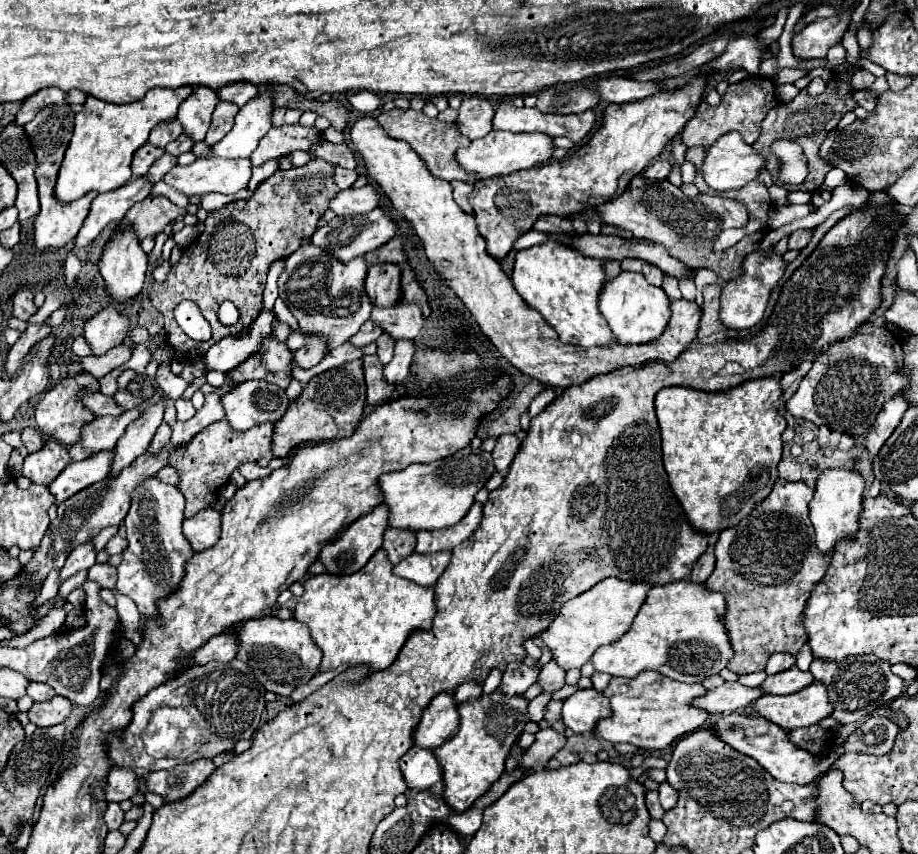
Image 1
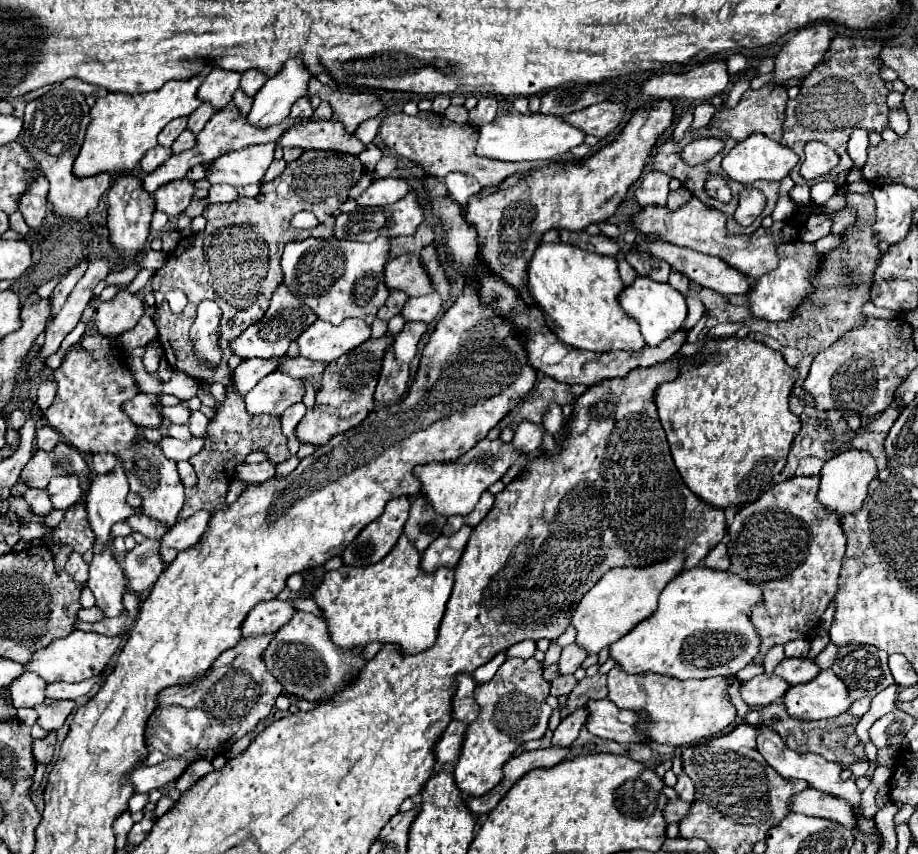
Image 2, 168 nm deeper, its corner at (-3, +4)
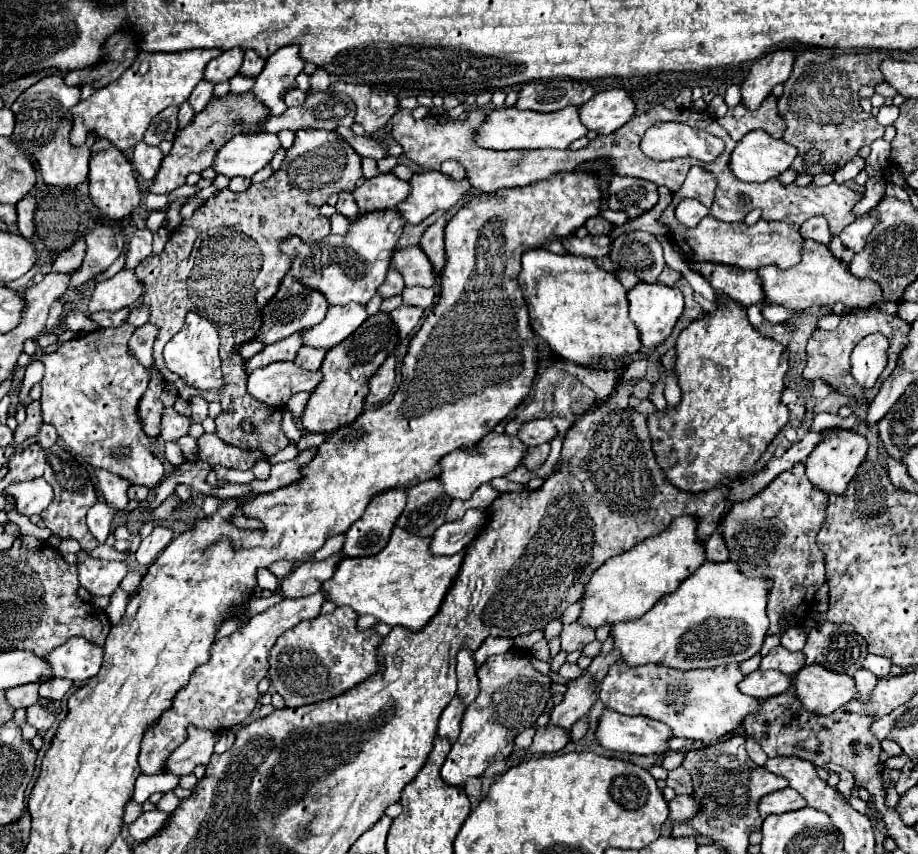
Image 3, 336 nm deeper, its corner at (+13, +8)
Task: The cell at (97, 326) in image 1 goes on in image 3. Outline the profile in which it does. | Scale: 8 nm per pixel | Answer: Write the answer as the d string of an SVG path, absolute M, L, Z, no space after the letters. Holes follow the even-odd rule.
M122 270L116 276L96 284L90 296L90 312L116 312L132 306L144 292L144 284L136 278L134 270Z

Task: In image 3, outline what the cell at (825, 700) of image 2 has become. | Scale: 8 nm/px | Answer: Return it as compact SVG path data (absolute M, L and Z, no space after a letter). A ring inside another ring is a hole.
M818 664L804 666L794 676L794 690L800 694L806 710L818 714L832 714L836 708L850 702L856 694L854 678L826 670Z

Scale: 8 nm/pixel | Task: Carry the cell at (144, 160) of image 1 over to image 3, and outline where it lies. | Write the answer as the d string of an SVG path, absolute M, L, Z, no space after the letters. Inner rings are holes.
M138 142L134 148L134 154L132 154L132 164L144 180L154 180L162 158L164 158L164 154L156 146L148 146L146 142Z

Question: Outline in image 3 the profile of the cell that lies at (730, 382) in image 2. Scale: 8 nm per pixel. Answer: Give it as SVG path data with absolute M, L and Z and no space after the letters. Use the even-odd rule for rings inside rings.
M718 296L716 300L716 308L708 314L704 314L702 318L698 318L696 322L692 322L690 326L686 326L676 342L676 372L678 372L678 384L682 388L682 402L676 408L668 408L666 412L654 412L648 416L648 424L650 424L650 436L652 436L652 448L656 452L656 458L660 462L660 466L664 468L664 472L668 474L668 480L674 482L674 486L680 486L680 490L688 490L688 492L702 492L702 490L712 490L718 486L728 484L728 478L734 478L738 472L742 470L750 470L758 458L766 452L768 444L774 440L774 436L786 426L788 422L788 408L782 404L782 392L784 392L784 376L788 372L788 360L784 356L786 348L782 344L778 344L776 340L762 336L750 322L746 316L746 308L742 304L738 304L736 300L728 298L728 296Z

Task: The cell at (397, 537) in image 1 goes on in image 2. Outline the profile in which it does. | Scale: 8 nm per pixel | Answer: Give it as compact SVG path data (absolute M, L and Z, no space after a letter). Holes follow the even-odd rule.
M416 496L404 526L404 534L408 536L408 540L416 550L424 552L428 544L440 536L444 524L446 524L446 518L440 518L440 514L432 514L432 510L428 510L428 502Z

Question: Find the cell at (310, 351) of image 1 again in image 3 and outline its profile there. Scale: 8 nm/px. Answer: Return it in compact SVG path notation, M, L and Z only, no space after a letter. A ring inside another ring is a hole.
M350 302L346 306L330 306L322 324L304 332L304 344L308 346L336 346L348 338L368 318L366 306Z

